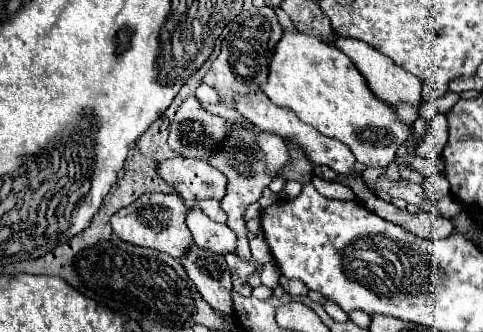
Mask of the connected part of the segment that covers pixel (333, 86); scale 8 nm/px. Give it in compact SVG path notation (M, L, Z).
M289 31L283 33L275 49L273 63L269 67L269 79L261 89L275 105L291 109L293 113L297 113L301 121L313 125L323 135L341 139L351 149L355 159L365 163L367 167L387 167L395 159L395 151L413 133L411 125L399 121L395 107L373 95L373 91L367 87L365 77L359 73L355 63L343 51L339 51L335 45L329 45L321 39L313 39L311 35L305 33L289 33Z

